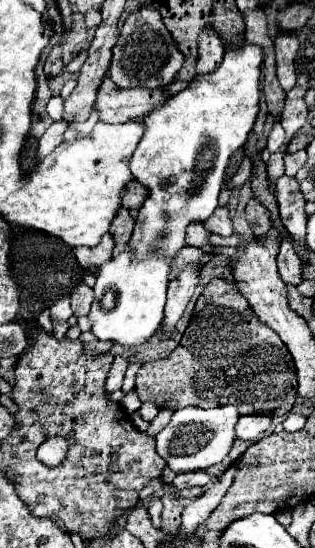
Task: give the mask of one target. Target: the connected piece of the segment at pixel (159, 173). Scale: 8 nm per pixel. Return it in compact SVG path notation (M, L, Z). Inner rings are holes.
M244 43L242 47L226 49L224 61L216 71L194 77L186 89L170 97L166 105L154 109L144 119L146 131L130 159L130 169L136 181L146 185L150 197L146 197L142 209L138 211L140 215L136 219L136 227L126 251L122 251L116 259L106 261L98 269L94 285L94 301L88 317L92 321L90 331L100 341L112 341L122 347L134 347L148 341L160 327L164 317L168 273L176 253L182 247L186 247L186 229L190 223L206 221L214 213L230 155L246 143L248 133L254 127L260 101L258 77L262 59L264 59L262 49L248 43Z

